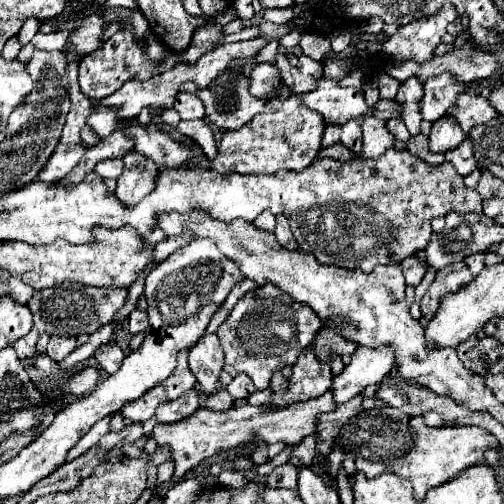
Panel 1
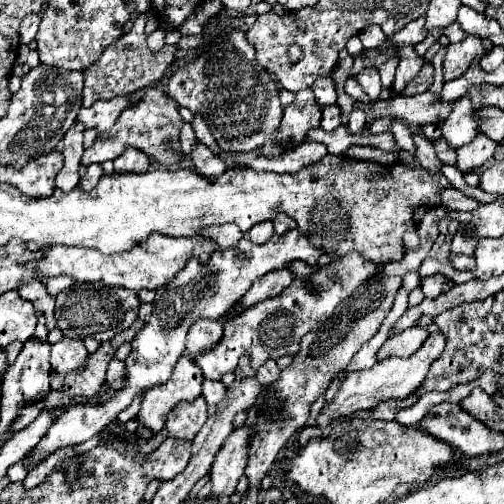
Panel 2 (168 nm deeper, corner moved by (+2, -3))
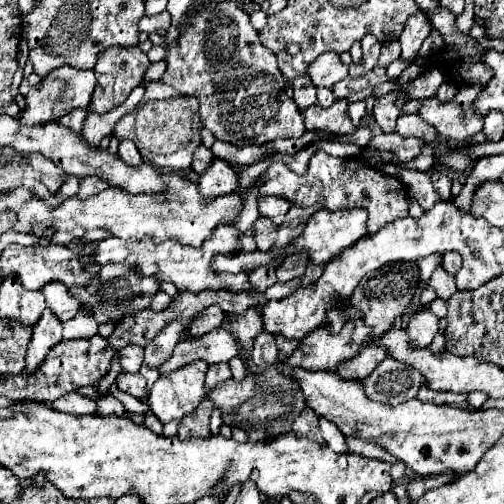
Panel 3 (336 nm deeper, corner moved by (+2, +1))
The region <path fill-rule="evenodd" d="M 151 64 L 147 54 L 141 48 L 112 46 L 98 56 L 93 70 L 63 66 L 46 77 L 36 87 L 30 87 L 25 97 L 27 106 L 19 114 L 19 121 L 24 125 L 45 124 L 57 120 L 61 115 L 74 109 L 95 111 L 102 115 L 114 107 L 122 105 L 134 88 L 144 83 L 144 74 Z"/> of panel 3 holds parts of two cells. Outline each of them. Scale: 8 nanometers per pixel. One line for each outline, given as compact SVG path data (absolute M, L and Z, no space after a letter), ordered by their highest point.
M135 45L134 47L112 46L105 49L98 56L96 66L93 72L97 79L96 87L91 97L91 106L89 111L95 111L102 115L108 113L114 107L122 105L128 98L134 88L144 83L144 74L151 64L147 54L143 53L141 48Z
M60 67L43 77L38 86L30 87L30 92L25 97L27 106L19 114L19 121L24 125L45 124L59 119L61 115L70 113L74 109L89 110L96 84L97 79L93 70Z

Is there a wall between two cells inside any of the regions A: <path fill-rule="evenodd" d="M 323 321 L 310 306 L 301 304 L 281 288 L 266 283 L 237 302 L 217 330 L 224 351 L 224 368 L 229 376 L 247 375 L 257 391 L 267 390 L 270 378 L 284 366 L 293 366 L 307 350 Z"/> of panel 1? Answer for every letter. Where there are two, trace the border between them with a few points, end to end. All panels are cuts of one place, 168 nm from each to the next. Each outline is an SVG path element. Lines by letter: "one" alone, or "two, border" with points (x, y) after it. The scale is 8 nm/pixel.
A: one

